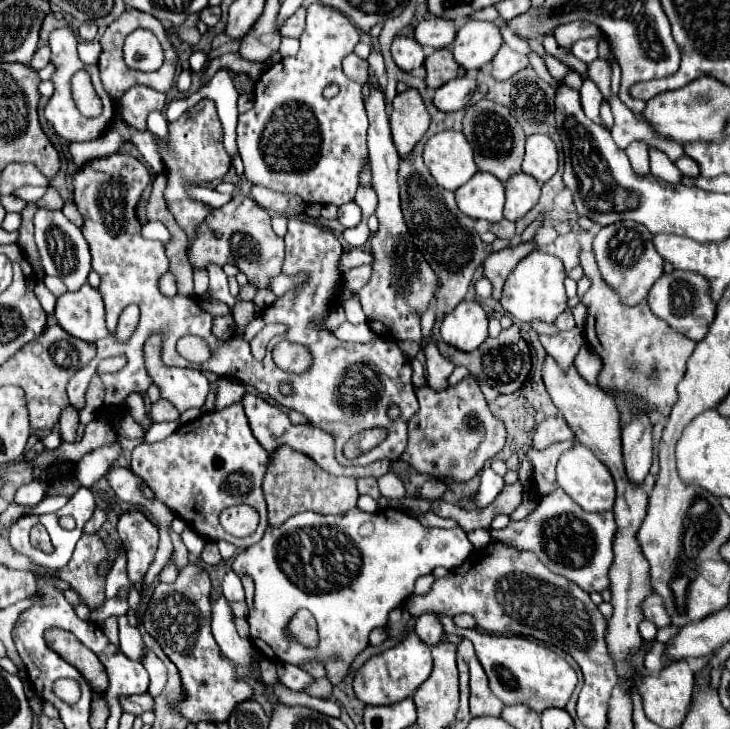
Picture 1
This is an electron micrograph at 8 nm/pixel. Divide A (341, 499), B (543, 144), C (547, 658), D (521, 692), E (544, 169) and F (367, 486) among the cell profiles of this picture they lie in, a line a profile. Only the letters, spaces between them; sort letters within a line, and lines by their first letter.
A
B E
C D
F

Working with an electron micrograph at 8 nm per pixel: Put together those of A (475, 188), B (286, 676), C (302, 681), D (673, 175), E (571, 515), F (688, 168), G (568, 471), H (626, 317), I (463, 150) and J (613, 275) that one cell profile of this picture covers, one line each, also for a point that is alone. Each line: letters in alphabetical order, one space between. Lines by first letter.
A
B C
D
E
F
G
H
I
J

